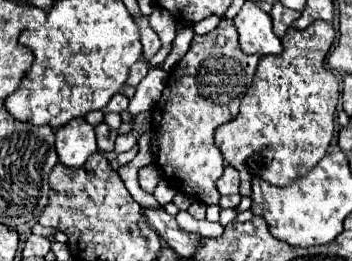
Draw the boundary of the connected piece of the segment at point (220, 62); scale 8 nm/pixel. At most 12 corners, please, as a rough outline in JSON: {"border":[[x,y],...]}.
{"border":[[234,22],[194,36],[152,110],[164,180],[218,204],[214,130],[260,56]]}

